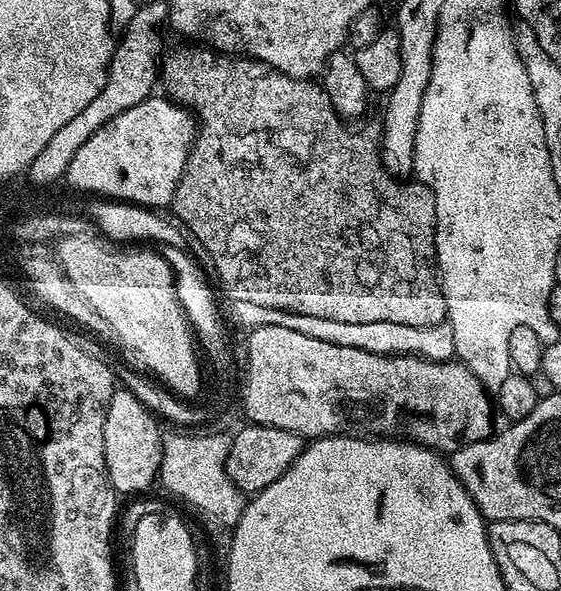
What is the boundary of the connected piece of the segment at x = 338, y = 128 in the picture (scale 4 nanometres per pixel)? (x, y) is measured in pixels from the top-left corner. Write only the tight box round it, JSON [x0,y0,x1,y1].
[159,44,448,328]

